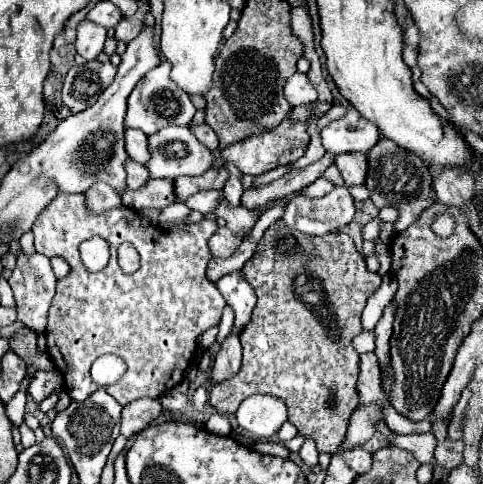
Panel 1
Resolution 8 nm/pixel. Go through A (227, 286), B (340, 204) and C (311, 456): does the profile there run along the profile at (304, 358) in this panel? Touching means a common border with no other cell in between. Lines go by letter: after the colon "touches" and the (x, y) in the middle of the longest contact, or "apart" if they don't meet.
A: touches (254, 295)
B: touches (307, 233)
C: touches (313, 442)

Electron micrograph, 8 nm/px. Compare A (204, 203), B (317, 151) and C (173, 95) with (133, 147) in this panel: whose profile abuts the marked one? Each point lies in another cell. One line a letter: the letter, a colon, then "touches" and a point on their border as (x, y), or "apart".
A: apart
B: apart
C: touches (138, 129)

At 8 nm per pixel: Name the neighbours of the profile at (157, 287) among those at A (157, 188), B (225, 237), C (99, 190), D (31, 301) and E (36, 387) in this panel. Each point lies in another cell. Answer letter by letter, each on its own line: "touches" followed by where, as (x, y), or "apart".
A: touches (130, 208)
B: touches (207, 242)
C: touches (101, 211)
D: touches (49, 306)
E: touches (61, 376)

